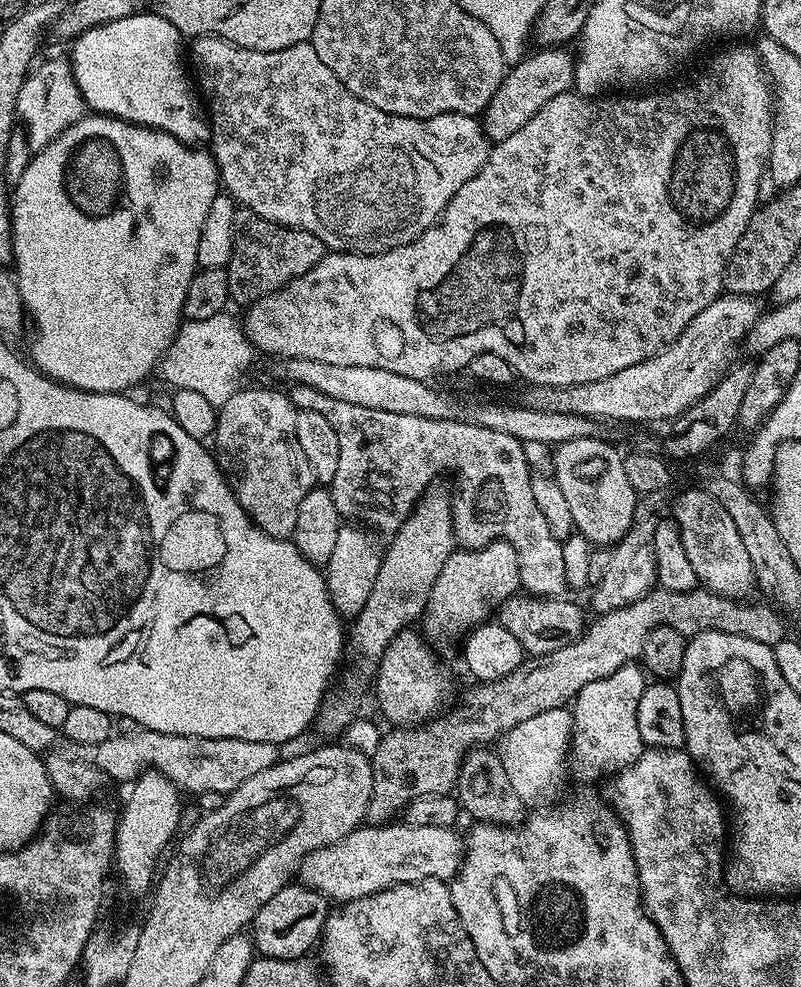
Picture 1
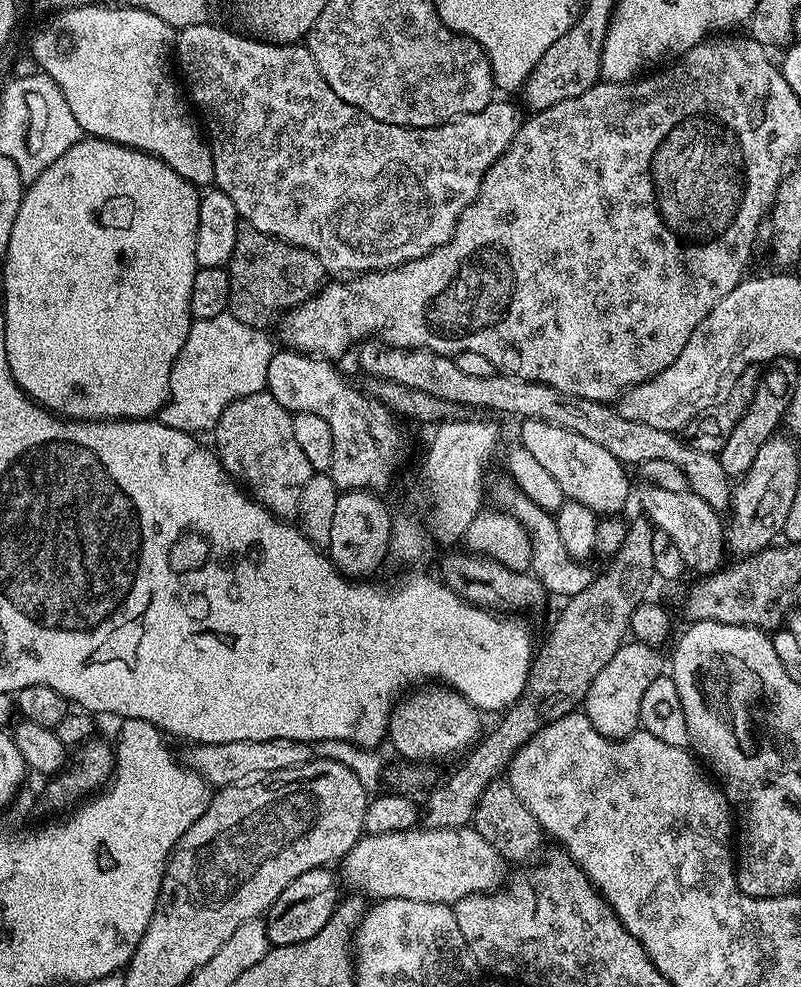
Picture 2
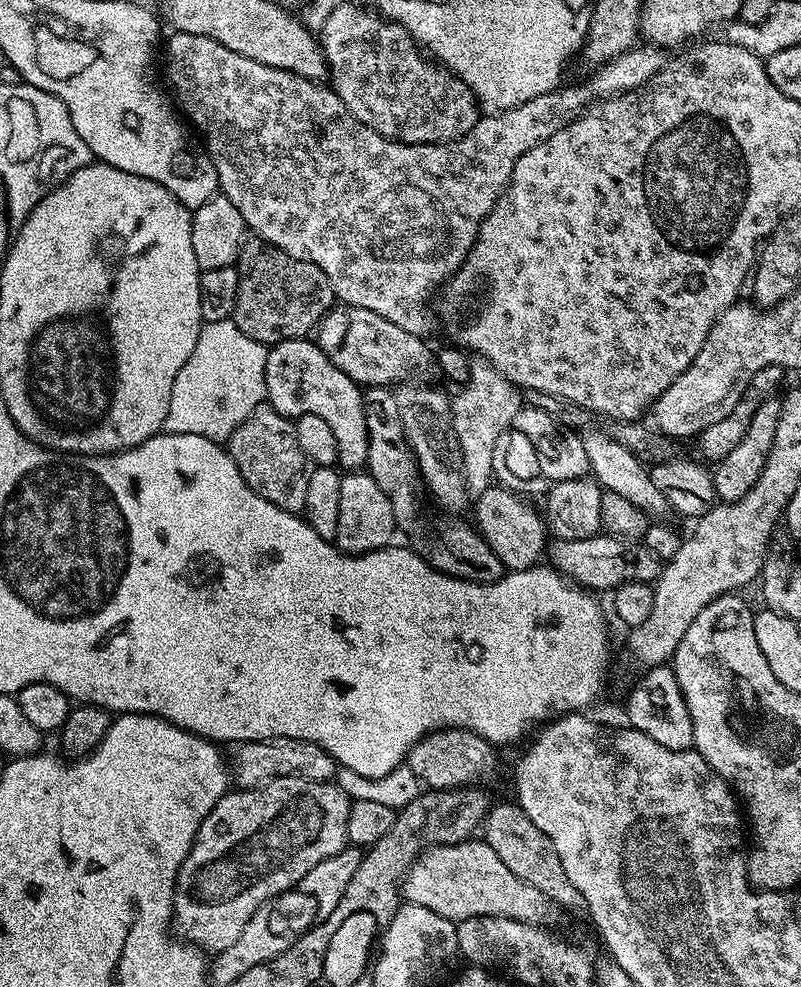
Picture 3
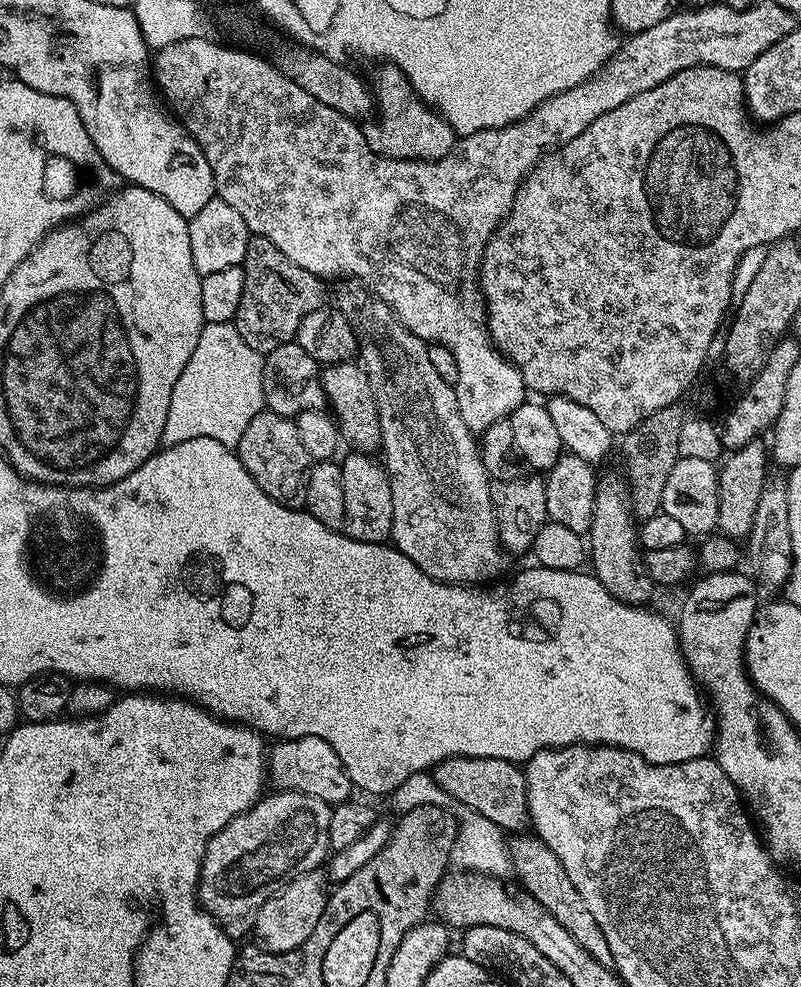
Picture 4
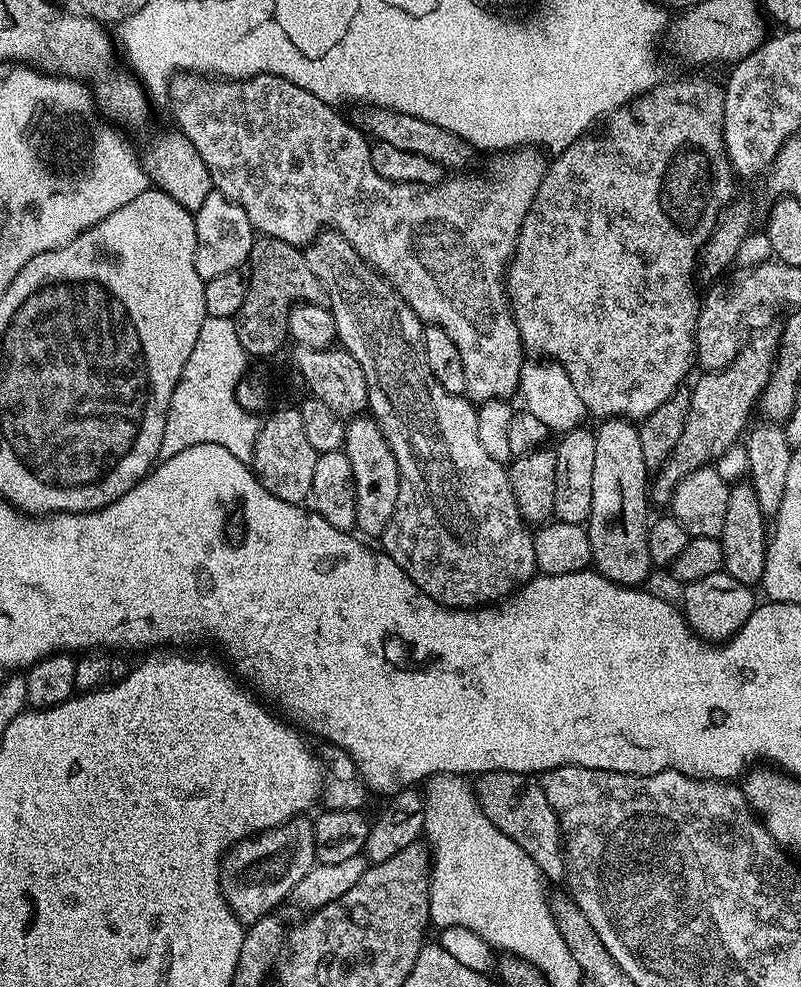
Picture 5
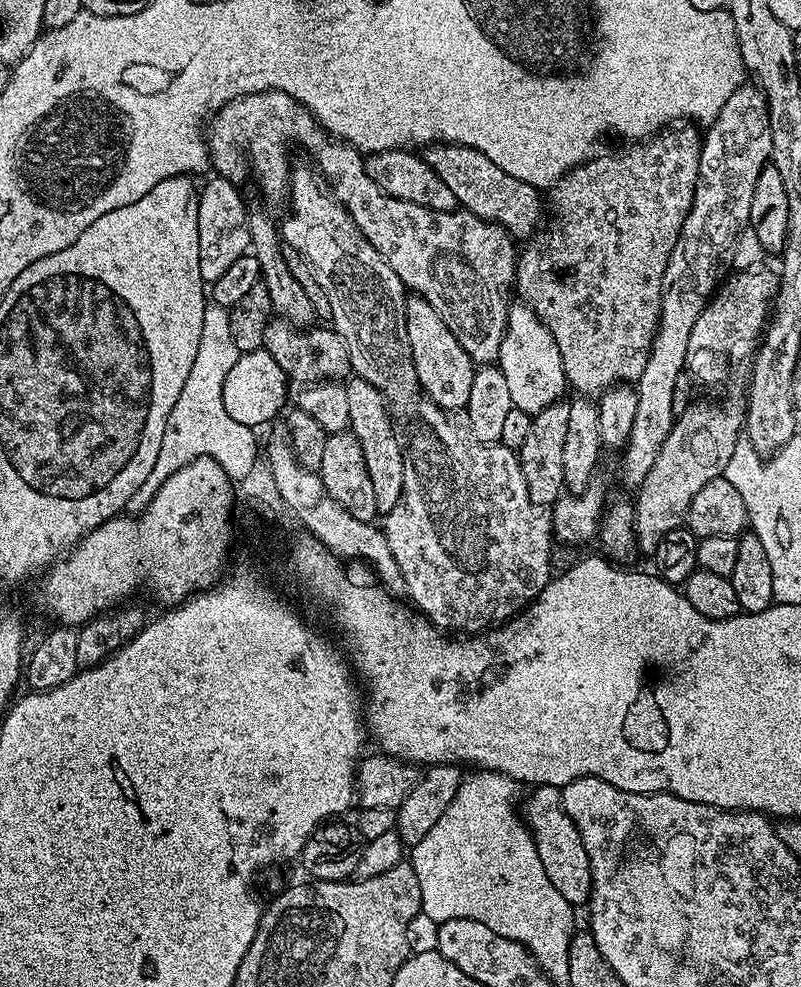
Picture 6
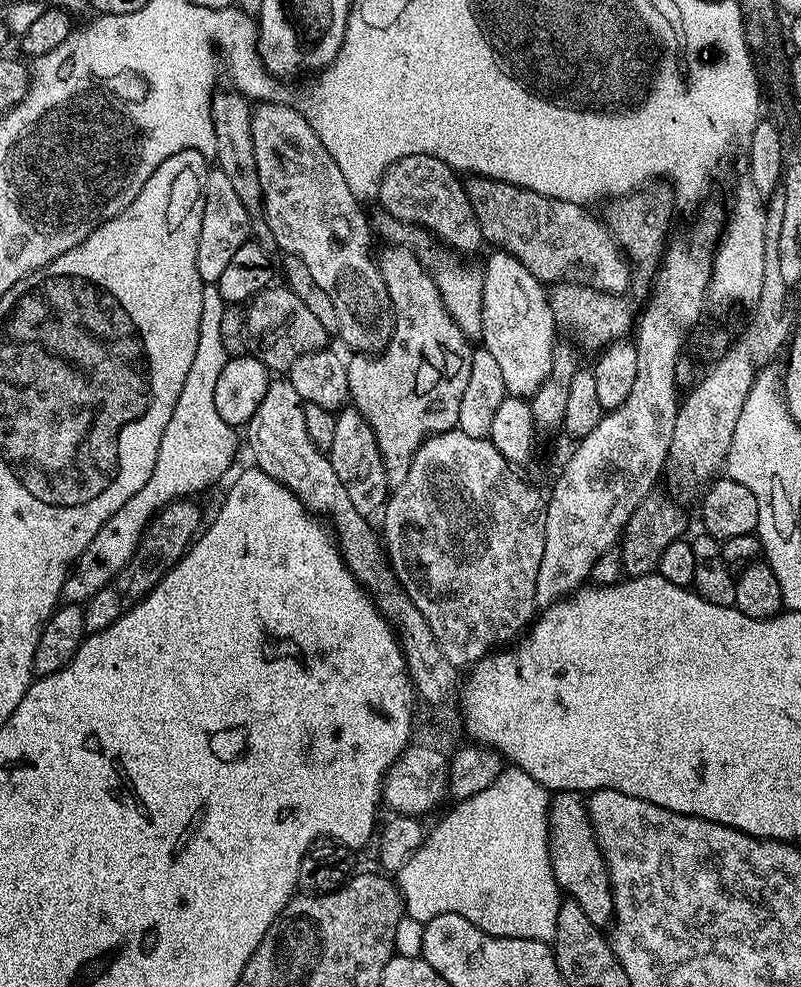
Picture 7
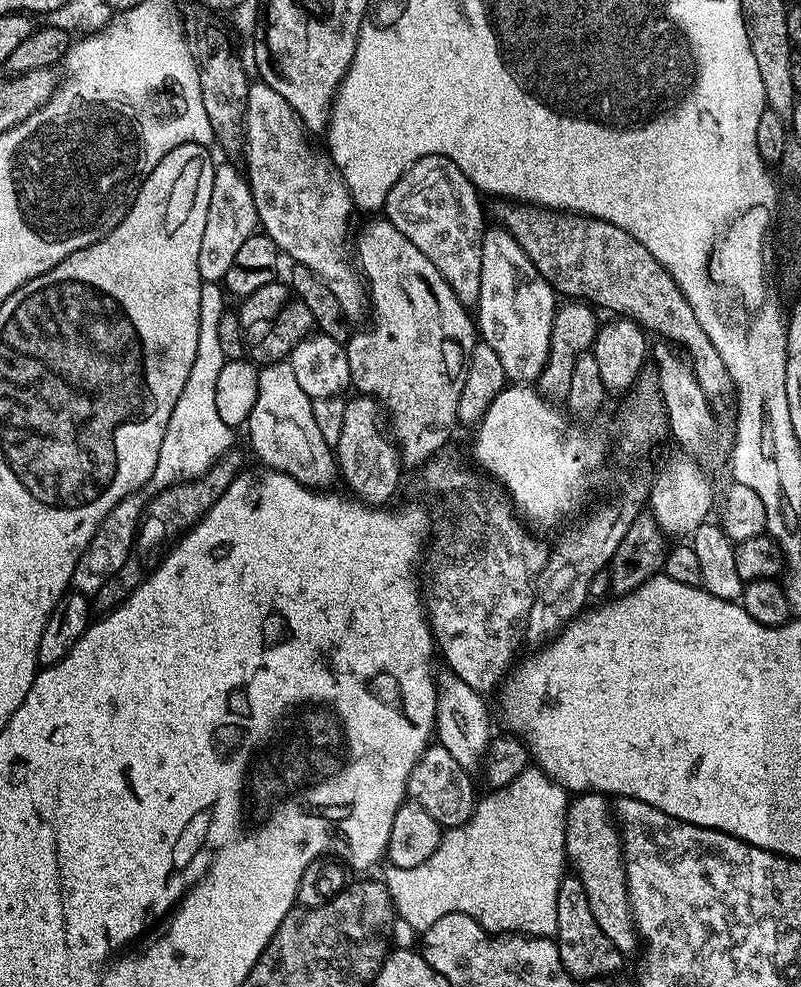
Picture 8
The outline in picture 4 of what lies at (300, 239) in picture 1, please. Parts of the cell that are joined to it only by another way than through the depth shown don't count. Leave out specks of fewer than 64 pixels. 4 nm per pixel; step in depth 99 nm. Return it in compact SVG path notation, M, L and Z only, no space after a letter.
M249 235L242 267L246 286L242 286L242 302L238 302L234 323L242 339L262 354L274 350L274 346L293 343L302 318L325 307L325 281L310 274L310 270L302 270L298 262L290 262L290 258L286 258L286 254L266 238Z

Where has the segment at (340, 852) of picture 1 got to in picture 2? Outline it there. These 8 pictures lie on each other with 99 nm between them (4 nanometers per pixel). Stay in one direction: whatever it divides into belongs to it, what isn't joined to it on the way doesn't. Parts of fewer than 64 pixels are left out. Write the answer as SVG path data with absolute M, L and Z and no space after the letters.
M417 826L407 832L394 834L361 835L360 841L344 855L339 865L339 875L349 884L349 889L371 898L373 901L390 898L410 898L414 902L438 902L455 906L459 900L479 892L491 892L501 883L502 857L471 826L463 828L425 828Z

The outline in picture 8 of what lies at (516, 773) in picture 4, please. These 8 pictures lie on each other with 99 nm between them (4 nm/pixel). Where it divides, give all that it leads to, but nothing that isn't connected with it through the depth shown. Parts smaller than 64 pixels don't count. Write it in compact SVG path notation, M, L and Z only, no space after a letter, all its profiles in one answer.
M603 792L579 793L568 805L568 818L564 833L566 834L564 855L567 863L586 889L586 898L590 898L590 914L594 914L602 934L606 934L606 938L610 938L610 942L614 942L614 946L622 954L628 954L635 948L637 951L638 933L628 897L626 866L624 865L624 842L609 797L605 796Z

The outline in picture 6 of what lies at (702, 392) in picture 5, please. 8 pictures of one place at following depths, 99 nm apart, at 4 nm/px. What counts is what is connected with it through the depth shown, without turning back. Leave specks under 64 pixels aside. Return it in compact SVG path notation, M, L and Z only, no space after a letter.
M740 395L721 404L696 402L677 415L670 434L666 434L666 442L662 442L662 450L658 450L658 458L654 458L654 466L650 466L646 478L638 485L640 493L634 499L636 546L641 553L655 553L665 534L685 527L694 494L698 494L706 482L714 482L714 478L724 475L726 462L730 462L734 446L742 439L745 411L746 400Z

